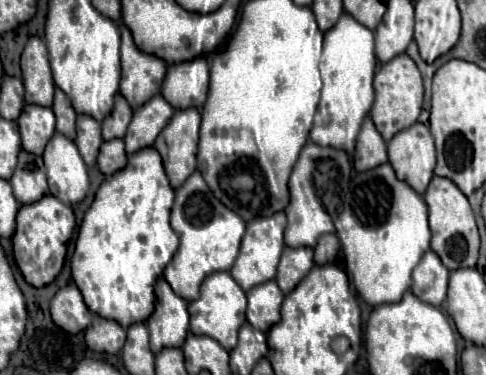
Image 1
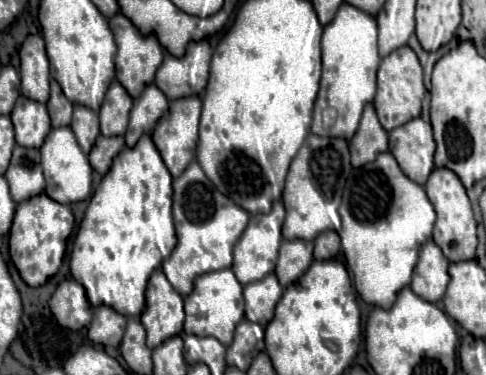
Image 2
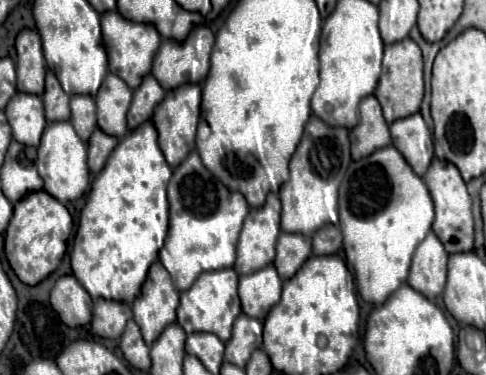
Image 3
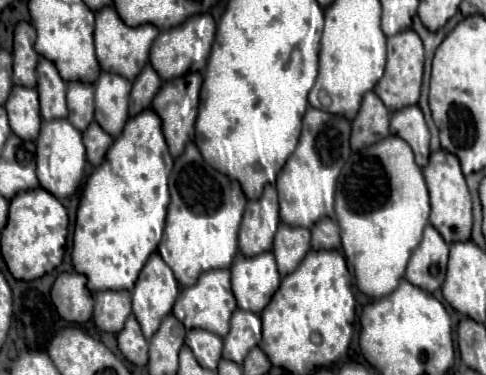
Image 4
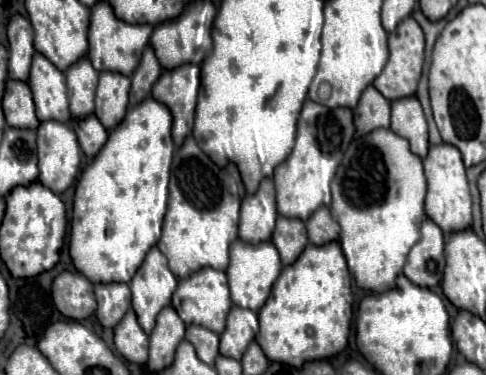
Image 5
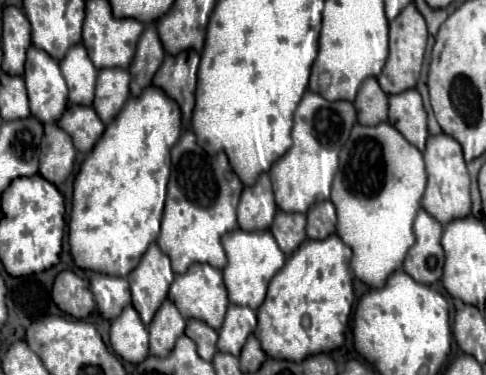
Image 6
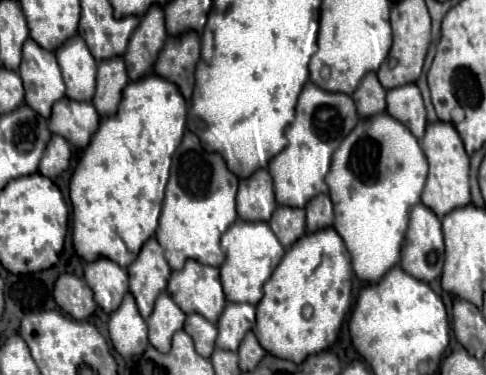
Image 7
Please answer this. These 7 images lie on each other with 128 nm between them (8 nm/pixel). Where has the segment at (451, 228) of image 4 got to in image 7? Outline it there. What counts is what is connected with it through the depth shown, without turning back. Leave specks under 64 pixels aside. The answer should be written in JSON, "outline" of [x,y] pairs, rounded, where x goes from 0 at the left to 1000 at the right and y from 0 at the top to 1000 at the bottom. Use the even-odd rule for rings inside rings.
{"outline":[[[914,325],[881,331],[877,363],[868,373],[868,400],[885,437],[881,480],[877,480],[872,517],[868,517],[868,544],[881,549],[901,581],[914,581],[922,565],[930,565],[938,555],[955,555],[955,544],[967,544],[967,421],[955,405],[955,384],[951,384],[938,341],[930,341],[930,331],[914,331]]]}

